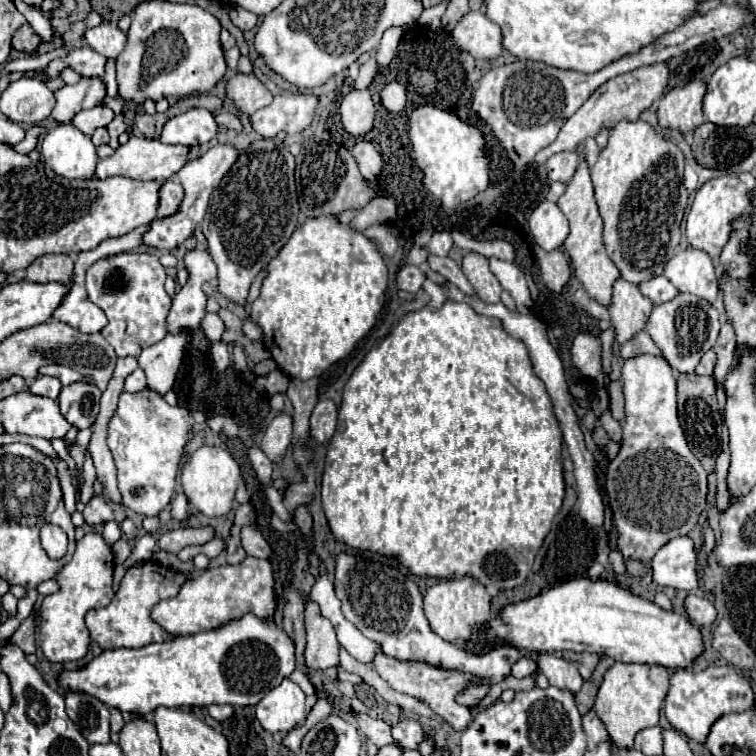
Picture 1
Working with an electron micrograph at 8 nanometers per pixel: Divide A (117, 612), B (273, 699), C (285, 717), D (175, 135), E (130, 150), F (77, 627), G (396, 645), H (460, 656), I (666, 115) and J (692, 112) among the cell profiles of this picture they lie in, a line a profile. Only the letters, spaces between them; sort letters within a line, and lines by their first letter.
A
B C
D
E
F
G H
I J

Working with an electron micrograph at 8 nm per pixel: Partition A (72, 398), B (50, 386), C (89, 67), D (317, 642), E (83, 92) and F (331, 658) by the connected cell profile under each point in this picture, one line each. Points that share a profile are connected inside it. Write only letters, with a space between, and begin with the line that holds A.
A
B
C
D F
E

